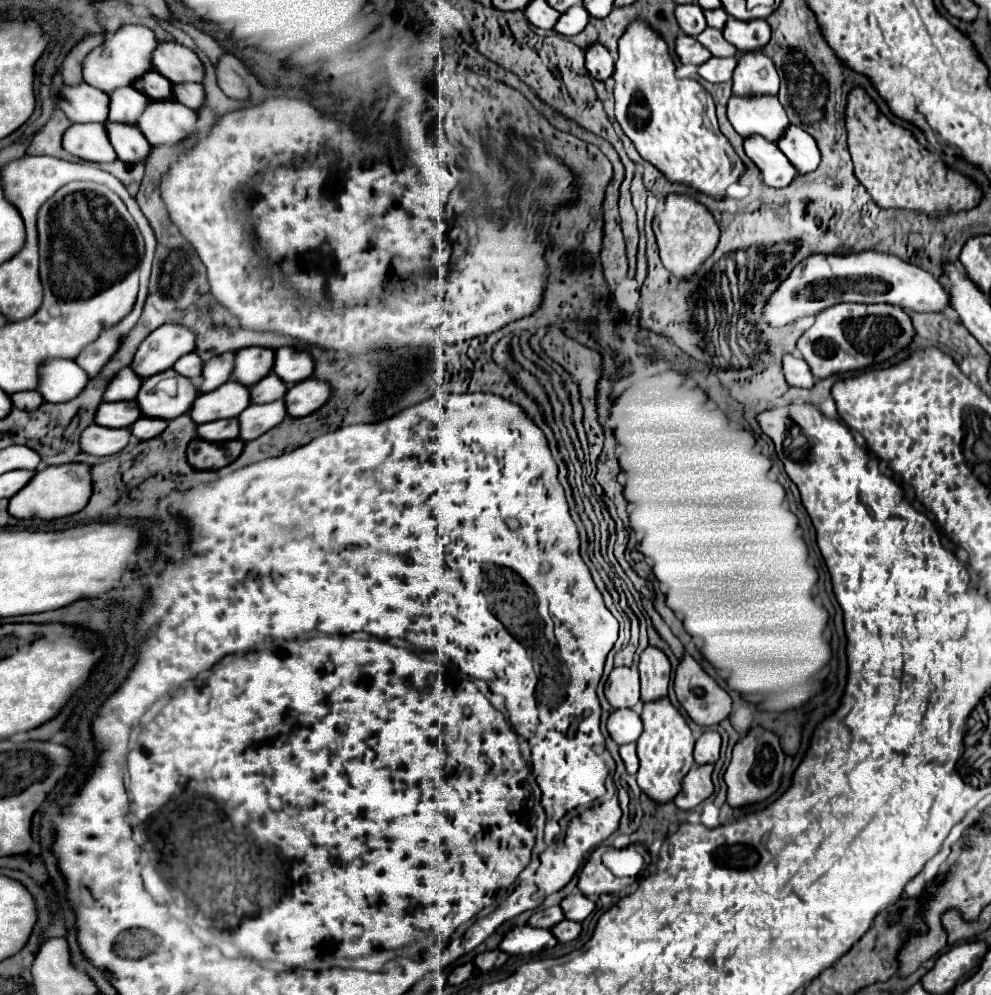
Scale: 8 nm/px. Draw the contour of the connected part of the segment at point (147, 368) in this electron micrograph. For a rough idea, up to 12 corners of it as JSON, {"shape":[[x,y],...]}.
{"shape":[[165,324],[143,340],[139,378],[169,370],[193,350],[193,332]]}

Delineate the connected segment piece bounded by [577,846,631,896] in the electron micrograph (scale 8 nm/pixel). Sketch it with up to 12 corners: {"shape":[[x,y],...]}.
{"shape":[[605,846],[591,852],[579,874],[585,896],[613,894],[631,886],[601,862]]}

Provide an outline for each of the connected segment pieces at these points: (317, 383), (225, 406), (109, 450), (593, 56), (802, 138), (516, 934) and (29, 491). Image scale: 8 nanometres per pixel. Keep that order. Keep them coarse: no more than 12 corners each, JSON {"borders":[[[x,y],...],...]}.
{"borders":[[[307,380],[285,394],[291,418],[307,416],[329,400],[329,384]],[[237,380],[199,394],[189,410],[195,424],[237,418],[249,388]],[[91,424],[79,438],[91,456],[111,456],[129,442],[129,428]],[[603,44],[585,48],[585,68],[595,80],[609,80],[613,58]],[[793,124],[777,146],[799,174],[821,162],[815,140]],[[525,924],[507,932],[499,948],[531,954],[553,948],[551,930]],[[89,466],[43,468],[9,500],[13,518],[77,514]]]}

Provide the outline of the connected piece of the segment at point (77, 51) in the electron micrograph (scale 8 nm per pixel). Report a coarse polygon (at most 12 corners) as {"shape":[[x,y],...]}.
{"shape":[[103,34],[85,36],[69,50],[61,70],[65,84],[83,82],[81,62]]}

